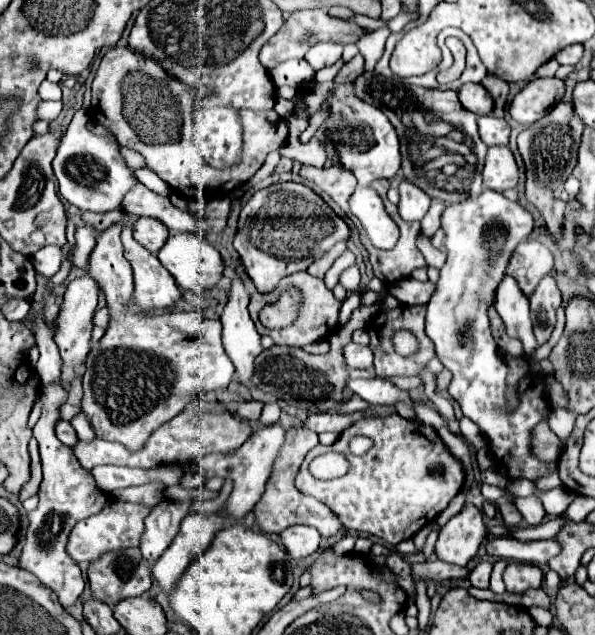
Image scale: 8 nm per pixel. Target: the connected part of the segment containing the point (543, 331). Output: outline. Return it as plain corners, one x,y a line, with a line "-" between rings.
545,276
529,300
531,300
531,318
535,324
537,344
545,344
553,332
557,308
561,306
561,292
553,276

